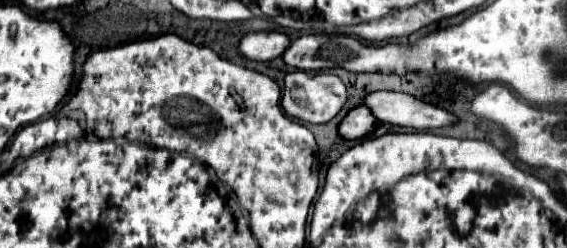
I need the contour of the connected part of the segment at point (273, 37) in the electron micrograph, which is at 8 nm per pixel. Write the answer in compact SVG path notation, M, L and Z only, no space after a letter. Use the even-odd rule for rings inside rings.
M252 31L246 33L240 41L238 41L238 51L246 57L246 59L254 59L254 61L270 61L282 55L282 49L286 49L288 37L284 33L266 33L266 31Z

